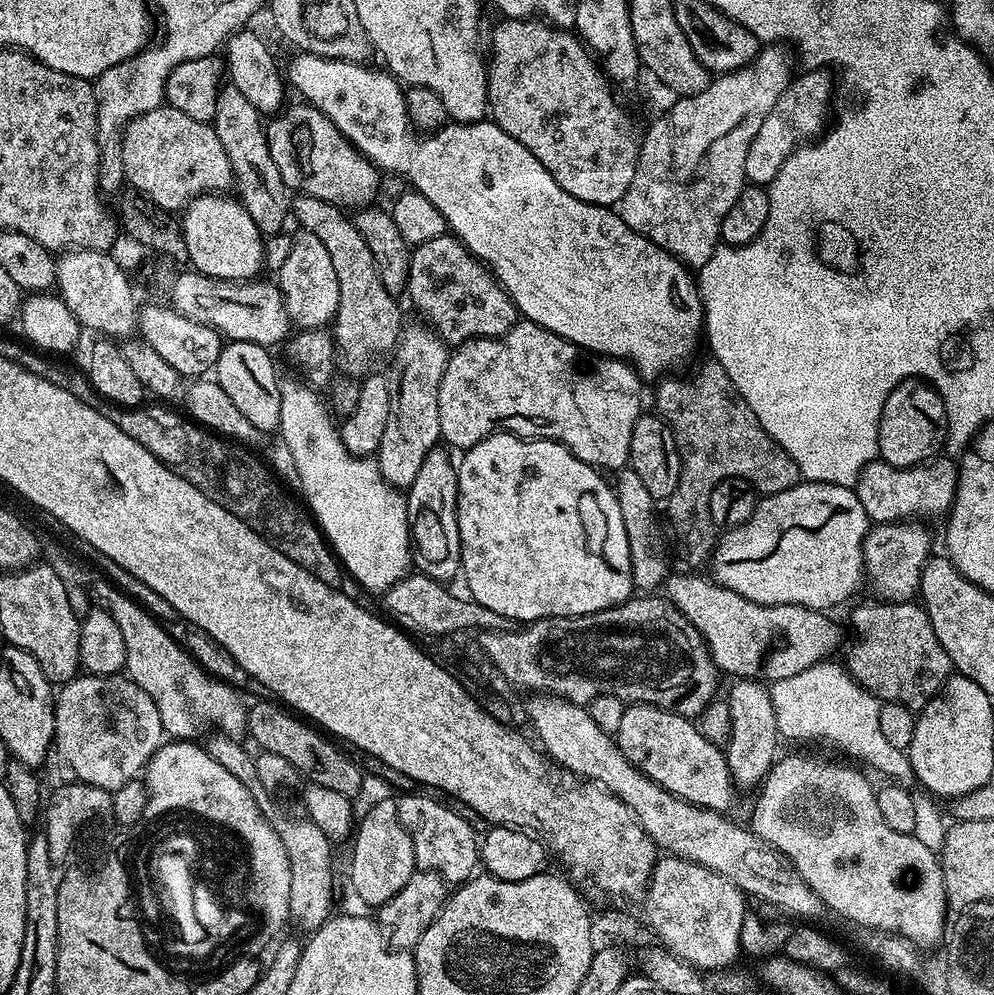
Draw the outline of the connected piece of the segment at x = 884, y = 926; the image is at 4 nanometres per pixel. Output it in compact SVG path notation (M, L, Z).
M784 756L777 759L775 766L768 771L768 776L764 783L760 785L755 793L756 805L752 808L752 821L750 827L752 833L758 838L762 838L767 844L775 846L779 852L784 855L784 859L796 869L796 873L805 880L822 898L825 909L829 913L837 912L844 920L853 920L856 924L861 924L868 930L879 930L882 932L894 932L898 936L905 936L917 946L924 944L936 944L940 939L943 941L946 936L946 924L944 928L944 915L950 912L946 890L944 889L944 866L939 855L932 853L932 848L928 844L923 844L919 840L919 835L902 834L898 830L890 830L882 818L882 810L878 810L878 798L876 797L877 789L872 788L872 784L856 768L851 768L848 764L835 764L832 760L815 760L812 756Z

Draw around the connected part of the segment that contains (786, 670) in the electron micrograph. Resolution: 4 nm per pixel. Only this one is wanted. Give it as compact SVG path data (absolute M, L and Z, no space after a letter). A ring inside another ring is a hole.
M669 575L666 580L666 599L694 625L698 634L702 634L702 638L708 643L712 661L725 677L761 682L794 678L794 674L802 674L802 670L835 657L832 655L840 648L840 628L828 617L831 615L815 608L803 608L793 604L766 606L750 602L748 598L742 598L740 594L734 594L732 590L726 590L715 580L704 576Z

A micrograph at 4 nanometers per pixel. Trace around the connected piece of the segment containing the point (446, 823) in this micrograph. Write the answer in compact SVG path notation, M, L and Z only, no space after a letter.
M424 795L428 796L404 796L396 800L398 818L402 818L402 826L406 826L410 842L414 842L416 867L421 872L438 874L445 885L459 886L471 880L477 871L478 832L476 836L475 830L455 812L455 807L452 809L439 804L435 795Z

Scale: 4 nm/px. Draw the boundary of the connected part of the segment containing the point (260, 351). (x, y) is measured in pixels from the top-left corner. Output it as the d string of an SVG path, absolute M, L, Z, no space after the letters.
M234 340L225 343L223 351L214 369L214 379L226 390L230 402L250 418L257 433L275 433L280 427L282 402L280 401L281 377L276 377L276 364L272 361L273 353L261 344Z

